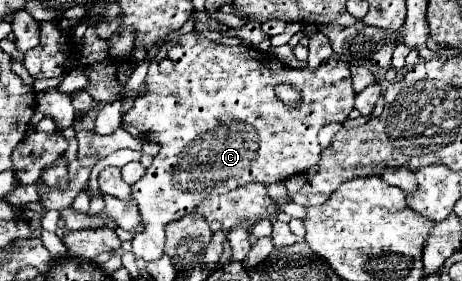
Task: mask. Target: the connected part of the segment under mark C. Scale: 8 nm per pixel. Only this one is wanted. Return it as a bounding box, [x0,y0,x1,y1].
[122,32,354,262]

